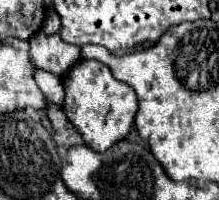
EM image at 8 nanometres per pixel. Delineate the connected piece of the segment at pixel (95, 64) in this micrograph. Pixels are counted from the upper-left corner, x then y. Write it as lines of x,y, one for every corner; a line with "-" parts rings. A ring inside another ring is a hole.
79,60
67,76
63,76
65,100
63,112
69,124
79,132
83,142
95,152
109,150
121,142
135,124
135,114
139,110
137,94
131,86
119,82
105,64
96,60

